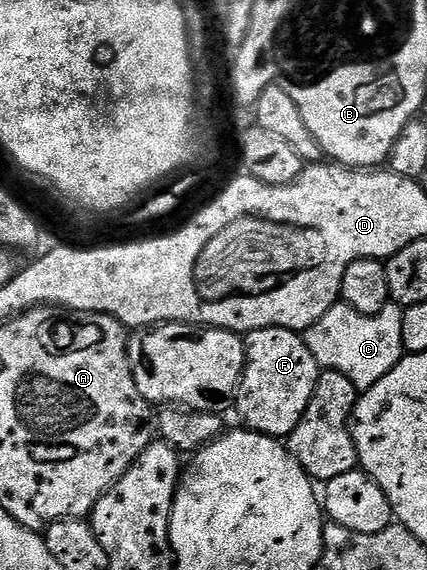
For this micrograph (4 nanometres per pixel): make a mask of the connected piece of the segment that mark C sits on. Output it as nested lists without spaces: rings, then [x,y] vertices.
[[[344,304],[332,306],[315,324],[304,331],[303,337],[318,367],[343,372],[358,392],[370,390],[405,354],[403,348],[403,309],[396,304],[383,308],[383,312],[360,314]]]

